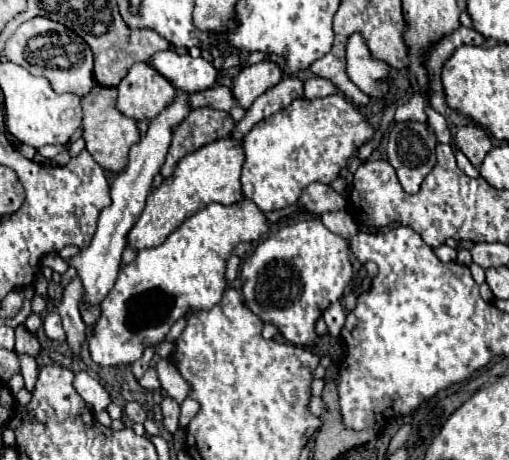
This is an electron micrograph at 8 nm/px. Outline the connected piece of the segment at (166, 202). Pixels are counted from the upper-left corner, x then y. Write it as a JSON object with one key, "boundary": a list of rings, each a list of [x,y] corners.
{"boundary":[[[223,138],[217,142],[211,142],[191,154],[187,154],[183,160],[179,160],[175,172],[163,180],[155,192],[149,192],[147,206],[131,232],[127,234],[127,244],[133,250],[143,250],[151,246],[159,246],[165,242],[165,238],[183,222],[187,216],[193,216],[197,210],[211,202],[219,204],[235,204],[241,200],[241,166],[245,162],[245,154],[239,140]]]}

